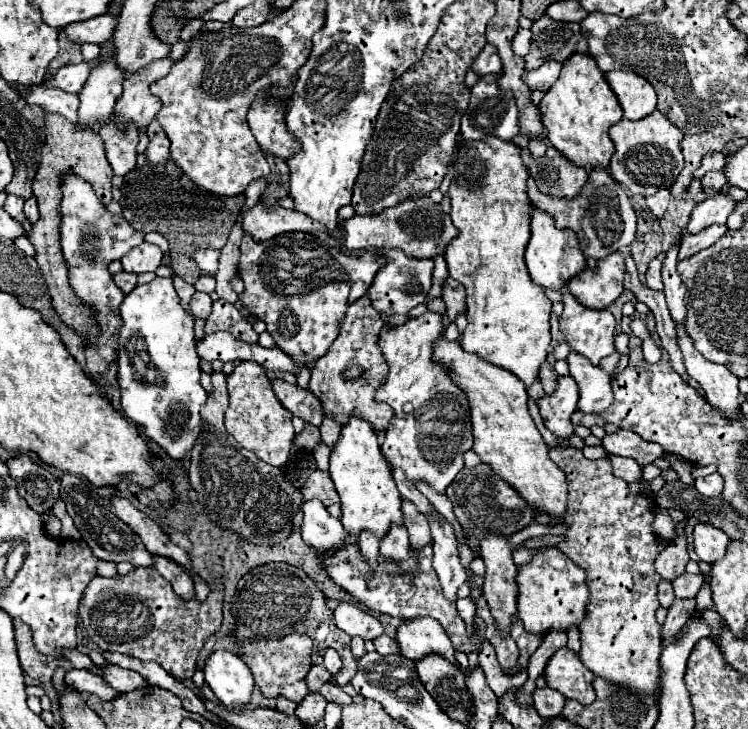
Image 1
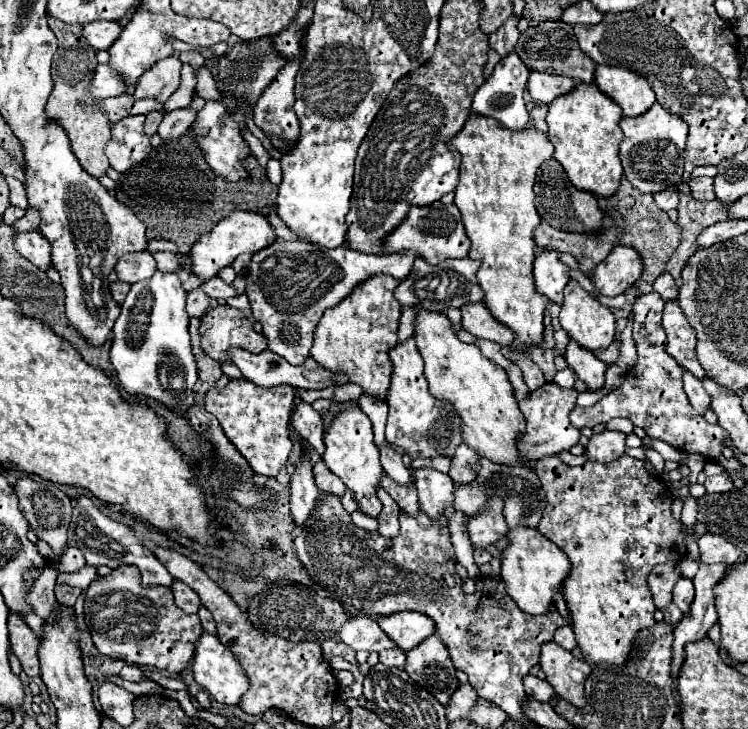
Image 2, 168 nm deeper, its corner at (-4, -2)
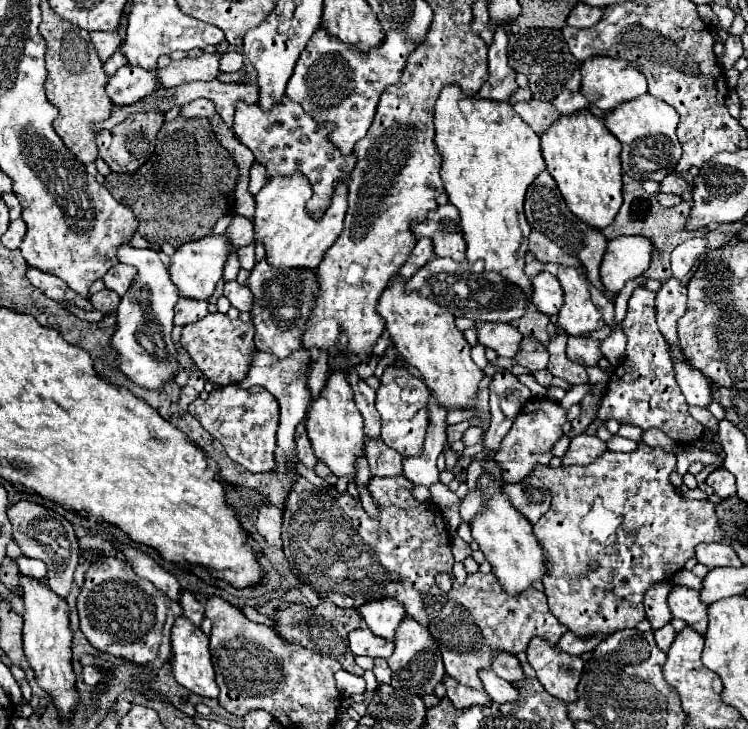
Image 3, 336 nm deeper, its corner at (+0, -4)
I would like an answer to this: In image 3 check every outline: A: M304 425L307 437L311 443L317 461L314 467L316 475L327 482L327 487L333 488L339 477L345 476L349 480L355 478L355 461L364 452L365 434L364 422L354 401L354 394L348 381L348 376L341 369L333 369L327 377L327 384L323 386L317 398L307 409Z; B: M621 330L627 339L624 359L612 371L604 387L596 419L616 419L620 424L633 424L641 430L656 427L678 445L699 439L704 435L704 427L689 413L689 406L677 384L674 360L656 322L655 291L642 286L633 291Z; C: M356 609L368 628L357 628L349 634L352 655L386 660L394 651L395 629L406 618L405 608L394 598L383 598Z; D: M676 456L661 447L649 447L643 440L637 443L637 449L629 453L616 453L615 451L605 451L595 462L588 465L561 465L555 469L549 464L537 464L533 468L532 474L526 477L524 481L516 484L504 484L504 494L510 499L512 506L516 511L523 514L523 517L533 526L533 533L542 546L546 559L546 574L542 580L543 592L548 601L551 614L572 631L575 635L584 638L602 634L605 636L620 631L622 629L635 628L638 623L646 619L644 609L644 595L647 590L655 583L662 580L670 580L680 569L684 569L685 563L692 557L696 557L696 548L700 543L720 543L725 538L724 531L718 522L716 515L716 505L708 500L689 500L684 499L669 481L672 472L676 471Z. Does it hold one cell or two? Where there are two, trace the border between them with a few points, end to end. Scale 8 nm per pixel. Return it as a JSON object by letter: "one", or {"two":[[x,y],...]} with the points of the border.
{"A":{"two":[[319,460],[328,468],[338,477]]},"B":"one","C":{"two":[[367,628],[379,636],[392,640]]},"D":{"two":[[532,474],[543,483],[551,495],[548,509],[533,525]]}}

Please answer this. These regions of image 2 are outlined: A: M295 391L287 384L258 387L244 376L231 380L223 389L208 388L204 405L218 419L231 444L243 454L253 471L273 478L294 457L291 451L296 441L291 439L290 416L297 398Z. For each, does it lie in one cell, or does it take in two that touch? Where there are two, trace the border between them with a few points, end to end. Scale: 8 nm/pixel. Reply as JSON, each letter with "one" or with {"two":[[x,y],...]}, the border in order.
{"A":"one"}

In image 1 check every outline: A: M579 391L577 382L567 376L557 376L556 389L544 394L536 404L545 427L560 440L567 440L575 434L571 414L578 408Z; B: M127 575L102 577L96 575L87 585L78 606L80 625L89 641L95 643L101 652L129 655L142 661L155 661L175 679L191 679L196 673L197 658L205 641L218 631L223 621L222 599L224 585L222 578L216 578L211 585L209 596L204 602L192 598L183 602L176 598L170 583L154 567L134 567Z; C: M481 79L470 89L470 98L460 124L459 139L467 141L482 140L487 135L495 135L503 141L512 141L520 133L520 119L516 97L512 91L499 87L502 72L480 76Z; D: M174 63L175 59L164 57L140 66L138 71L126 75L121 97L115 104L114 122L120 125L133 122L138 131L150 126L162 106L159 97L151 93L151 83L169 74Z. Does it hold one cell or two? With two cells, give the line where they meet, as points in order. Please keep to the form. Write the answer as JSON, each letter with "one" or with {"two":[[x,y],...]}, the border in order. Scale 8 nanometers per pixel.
{"A":"one","B":"one","C":"one","D":"one"}

